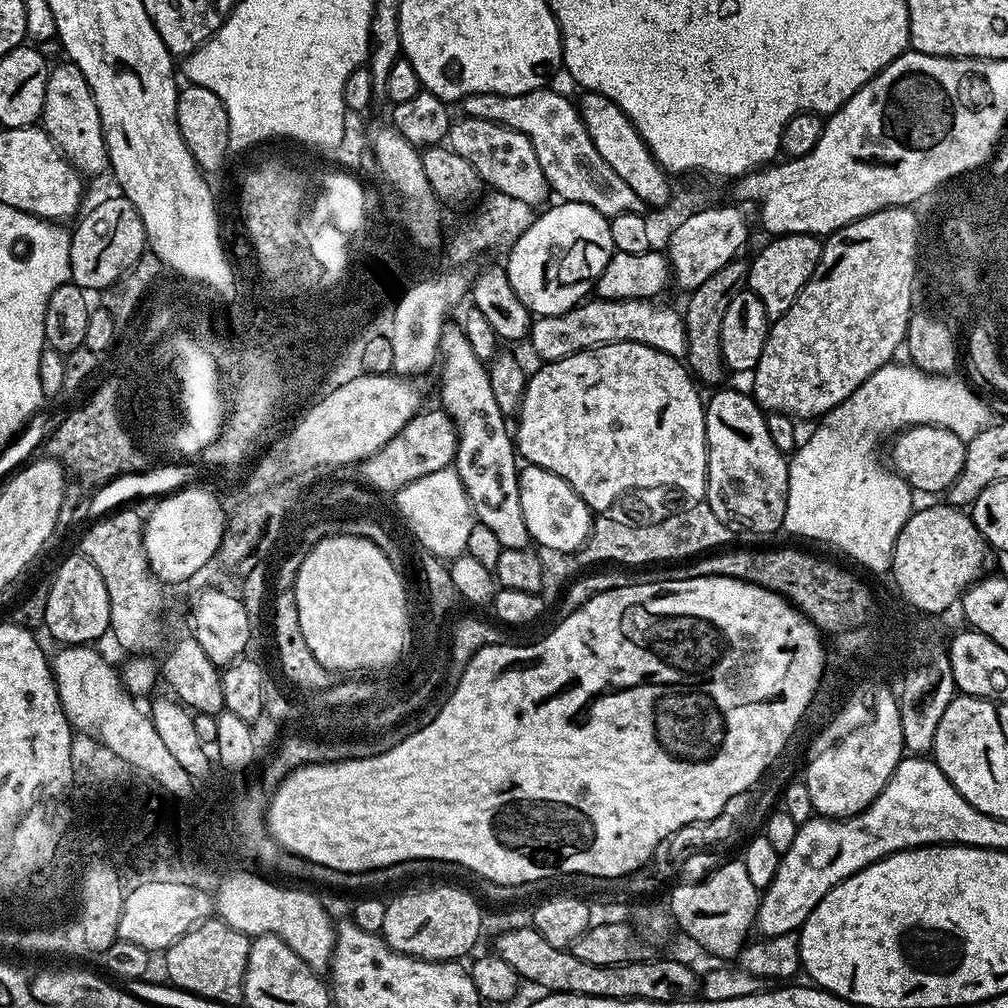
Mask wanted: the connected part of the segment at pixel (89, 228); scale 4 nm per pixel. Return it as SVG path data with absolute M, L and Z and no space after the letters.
M123 194L115 195L109 200L102 201L101 204L94 205L88 213L85 211L75 221L76 228L71 229L71 283L79 288L103 290L110 287L125 272L129 272L146 251L144 227L138 210L134 210L132 203Z

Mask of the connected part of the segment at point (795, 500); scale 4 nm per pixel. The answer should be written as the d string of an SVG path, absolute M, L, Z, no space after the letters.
M889 362L874 370L874 374L870 374L870 378L866 378L866 382L862 382L850 398L841 400L838 407L825 412L808 440L803 441L788 460L787 508L783 529L798 536L834 544L872 570L889 569L898 534L914 511L911 485L893 469L884 468L878 458L874 448L880 442L879 436L891 437L897 430L918 424L933 424L961 438L971 438L977 436L982 427L980 400L959 380L959 375L933 374L923 372L908 362L896 363Z

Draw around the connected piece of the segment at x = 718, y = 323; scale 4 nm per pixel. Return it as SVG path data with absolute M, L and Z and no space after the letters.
M747 259L731 260L729 264L722 266L722 270L710 274L710 278L706 278L706 282L702 282L702 286L691 289L689 296L692 297L689 298L688 305L682 308L684 325L686 326L686 342L688 343L686 364L693 377L701 385L716 384L712 386L720 386L725 383L726 369L720 331L730 302L734 302L734 298L739 292L745 291L748 282L748 266Z

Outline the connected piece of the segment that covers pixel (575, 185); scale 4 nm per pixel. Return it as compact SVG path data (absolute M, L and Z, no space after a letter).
M545 86L513 96L493 92L470 94L462 101L462 112L464 116L489 120L510 130L518 130L518 134L526 134L530 146L534 146L534 154L538 154L549 189L555 195L557 192L561 201L585 204L609 218L623 212L643 213L644 201L626 186L626 182L622 182L622 178L618 178L618 174L614 174L614 170L610 170L610 162L598 154L598 146L594 146L590 138L579 107L573 101L571 104L562 93L550 89Z

